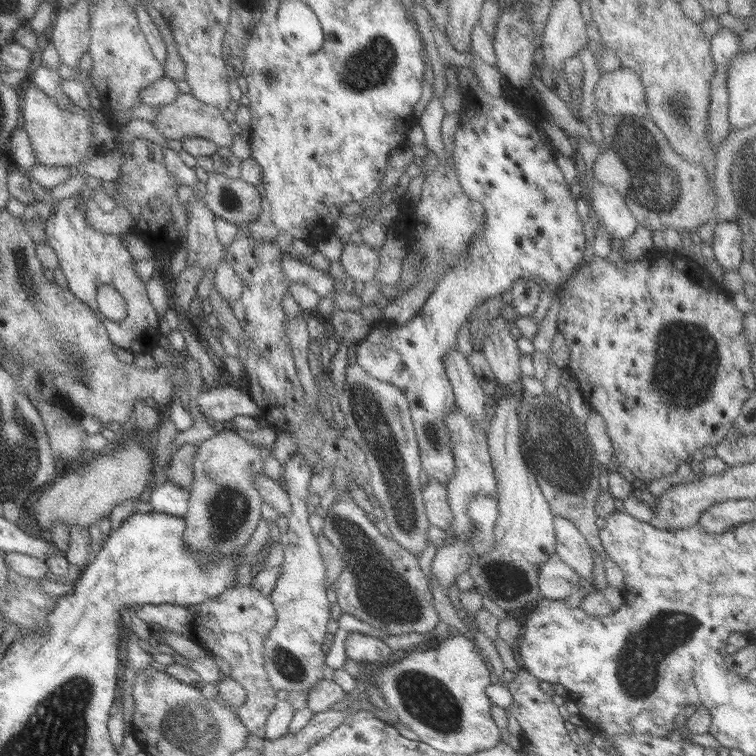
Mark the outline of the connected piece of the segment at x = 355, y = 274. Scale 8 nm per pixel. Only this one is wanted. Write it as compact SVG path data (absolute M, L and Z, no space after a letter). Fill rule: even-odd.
M344 243L338 261L346 278L355 282L371 281L379 266L378 250L361 243Z

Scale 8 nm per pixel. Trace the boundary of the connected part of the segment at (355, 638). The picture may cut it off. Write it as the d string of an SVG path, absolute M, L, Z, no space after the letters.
M351 632L344 641L344 652L347 659L356 662L359 666L363 662L380 662L385 664L386 660L393 655L383 643L383 638L373 638L359 634L359 632Z

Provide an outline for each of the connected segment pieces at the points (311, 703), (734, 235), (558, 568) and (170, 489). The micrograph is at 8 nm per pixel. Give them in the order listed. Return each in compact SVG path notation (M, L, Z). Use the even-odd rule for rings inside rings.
M327 675L306 692L307 708L312 714L330 712L333 704L344 701L346 695L344 689Z
M724 221L713 226L711 250L713 258L720 268L737 271L742 263L743 235L737 221Z
M553 553L537 572L537 590L543 599L563 600L577 591L579 577Z
M166 480L147 491L144 499L149 502L151 513L166 514L175 518L182 518L186 513L188 490L183 490Z

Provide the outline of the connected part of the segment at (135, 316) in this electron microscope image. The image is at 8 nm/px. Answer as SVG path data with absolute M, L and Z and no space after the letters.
M78 193L63 200L58 200L45 222L44 242L53 249L58 268L65 277L67 290L77 300L81 300L91 310L96 311L96 288L106 284L112 286L125 303L126 315L119 322L111 322L99 316L109 340L118 348L127 350L132 355L147 354L158 346L158 315L147 298L144 283L137 279L134 271L135 261L123 245L122 235L101 235L89 228L85 221L84 208L89 198L78 196Z

